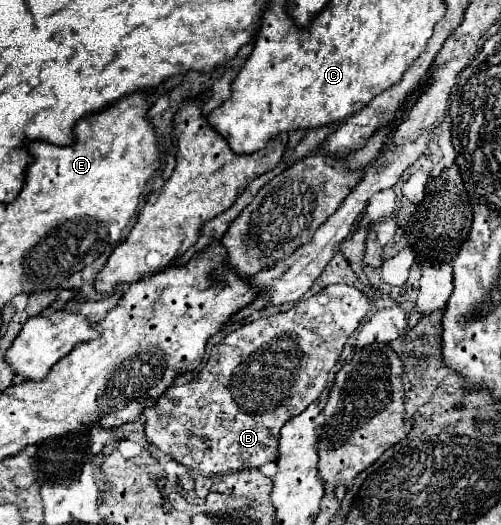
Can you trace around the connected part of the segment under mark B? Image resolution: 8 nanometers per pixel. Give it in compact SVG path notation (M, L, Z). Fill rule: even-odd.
M329 285L317 295L295 303L289 311L245 323L211 349L207 365L193 381L169 387L165 395L157 399L157 403L143 409L141 421L145 423L147 441L177 463L203 475L257 469L269 461L277 461L281 427L291 417L305 411L307 405L323 393L329 371L335 367L343 345L357 331L359 323L369 315L371 309L373 299L369 299L357 287Z

